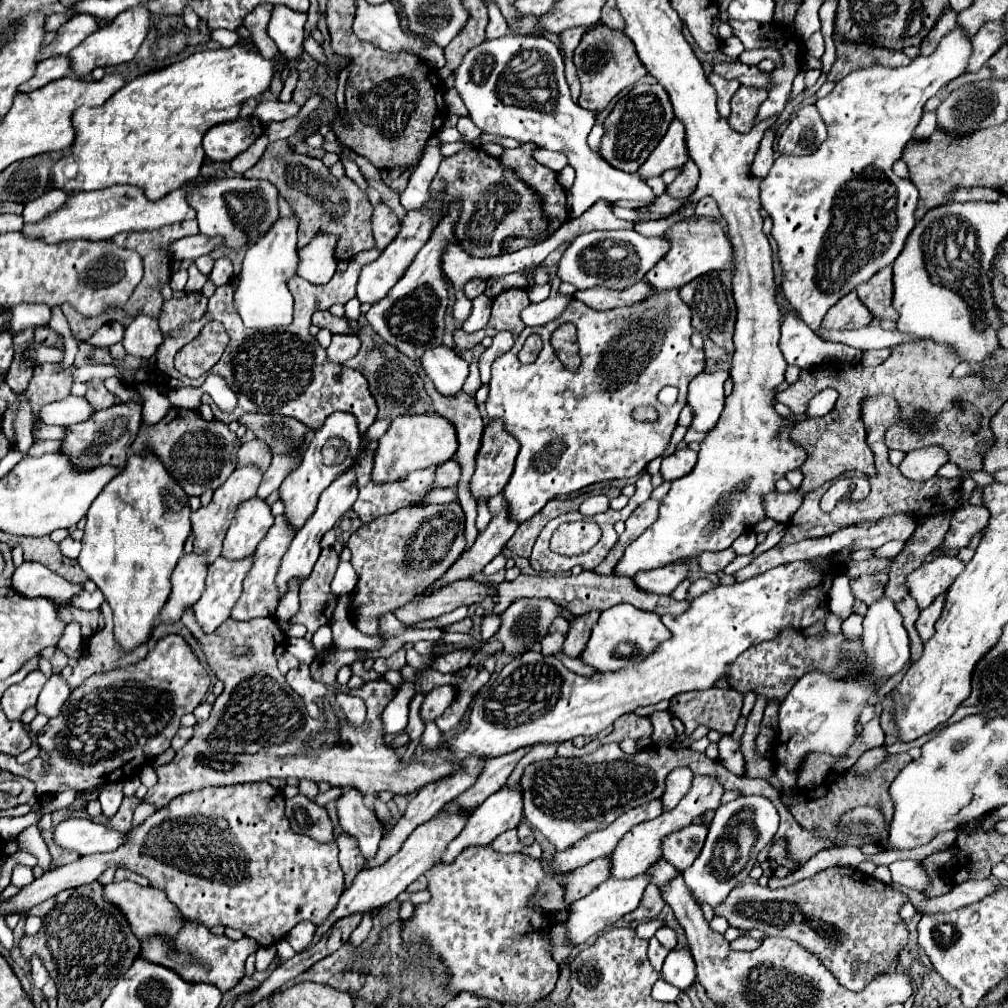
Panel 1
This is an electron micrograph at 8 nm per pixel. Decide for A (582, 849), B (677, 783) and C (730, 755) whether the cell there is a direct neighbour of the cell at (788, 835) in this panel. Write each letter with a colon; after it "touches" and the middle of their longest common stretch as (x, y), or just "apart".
A: touches (607, 825)
B: touches (671, 771)
C: touches (729, 769)

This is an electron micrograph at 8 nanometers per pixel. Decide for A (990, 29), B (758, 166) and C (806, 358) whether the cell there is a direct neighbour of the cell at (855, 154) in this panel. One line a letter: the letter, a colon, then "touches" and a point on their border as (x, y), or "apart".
A: touches (971, 53)
B: touches (770, 168)
C: touches (818, 335)

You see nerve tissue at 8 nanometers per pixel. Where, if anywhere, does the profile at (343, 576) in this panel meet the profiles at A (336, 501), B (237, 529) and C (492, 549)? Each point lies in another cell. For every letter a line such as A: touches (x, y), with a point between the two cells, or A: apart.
A: apart
B: apart
C: apart

